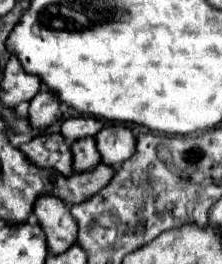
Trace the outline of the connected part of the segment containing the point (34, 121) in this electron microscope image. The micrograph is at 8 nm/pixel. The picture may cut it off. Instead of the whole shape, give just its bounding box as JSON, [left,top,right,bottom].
[28,90,60,130]

